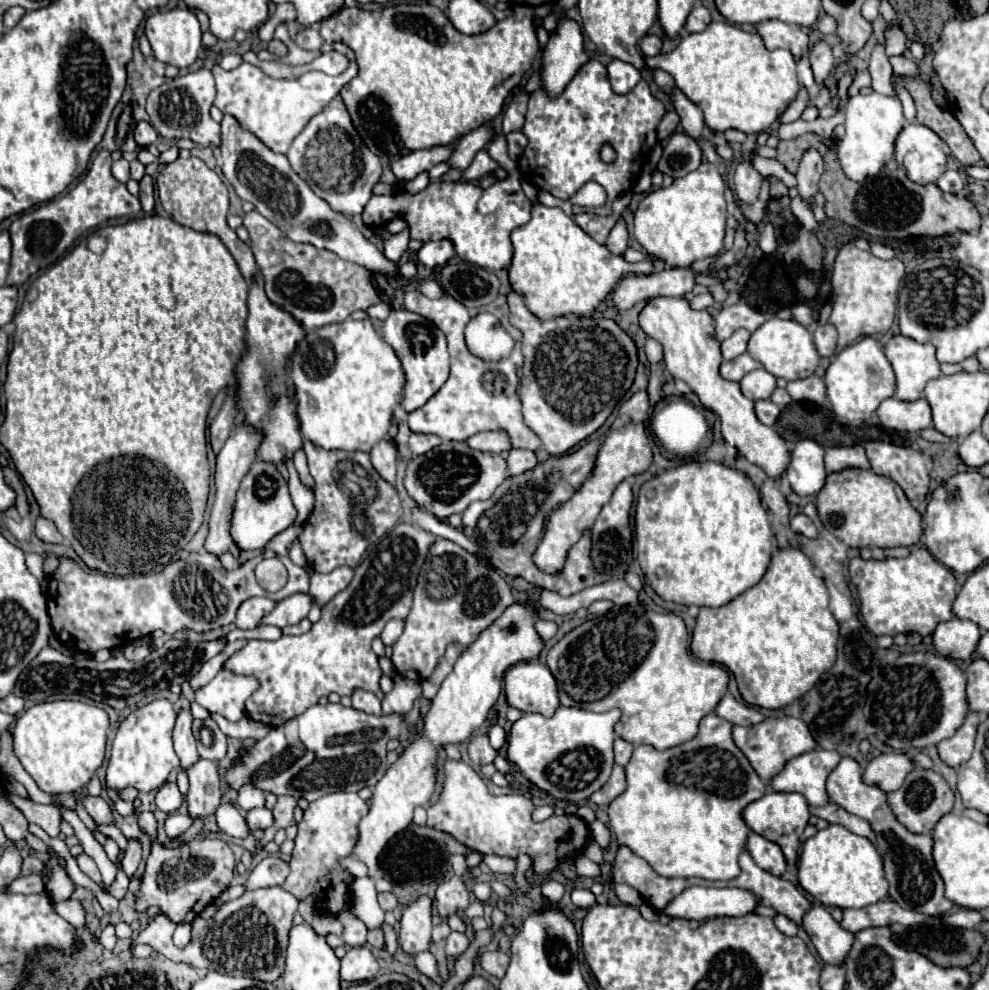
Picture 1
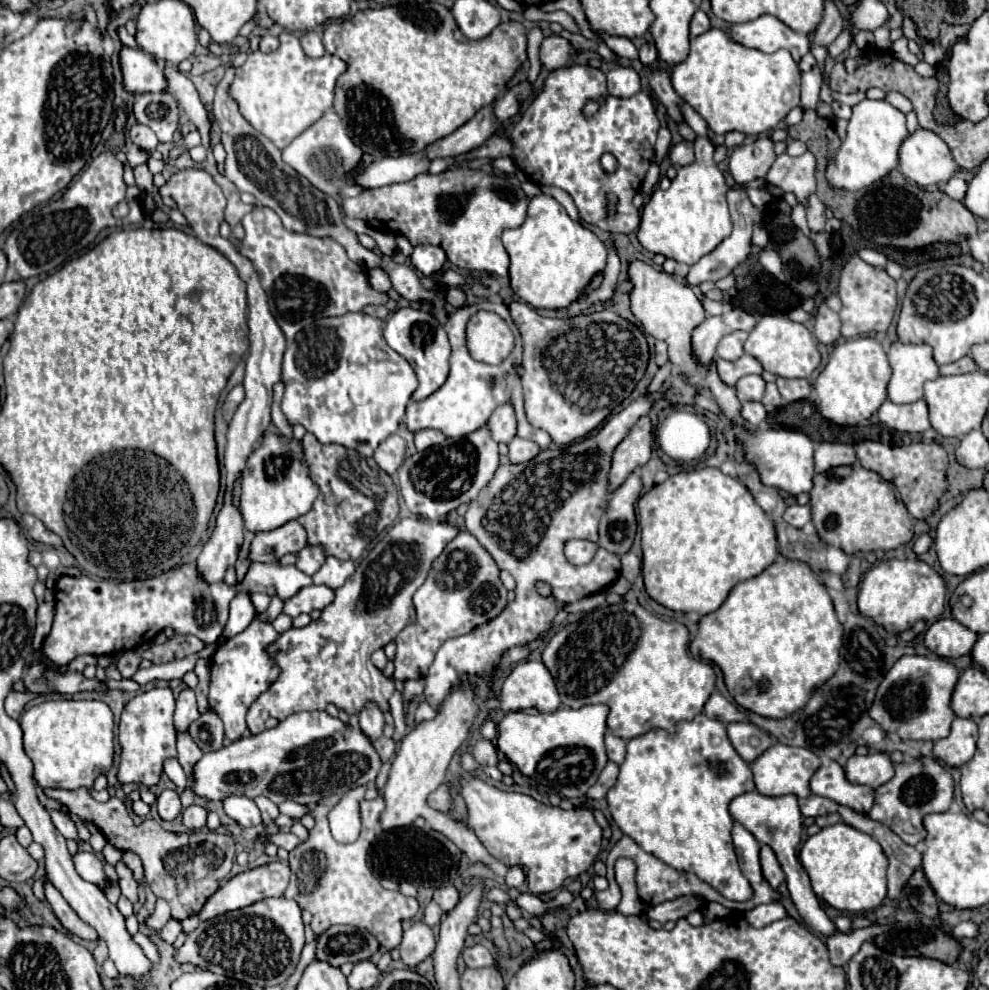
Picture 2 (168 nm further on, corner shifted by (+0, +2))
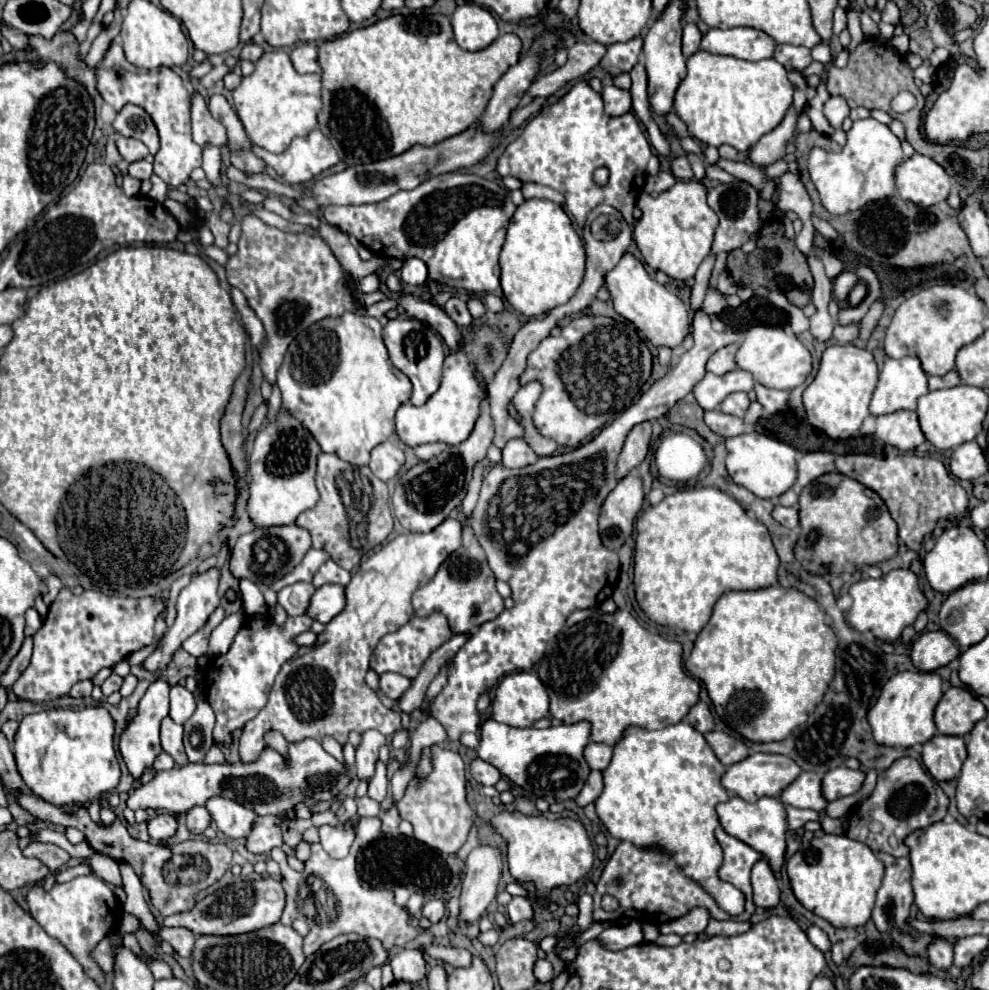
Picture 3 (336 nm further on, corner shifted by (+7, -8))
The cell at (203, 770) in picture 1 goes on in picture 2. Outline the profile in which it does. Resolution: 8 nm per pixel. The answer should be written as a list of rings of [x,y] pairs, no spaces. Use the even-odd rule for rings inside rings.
[[[177,733],[177,759],[189,779],[191,779],[193,765],[199,761],[201,755],[203,755],[203,751],[195,745],[195,741],[191,739],[189,733]]]

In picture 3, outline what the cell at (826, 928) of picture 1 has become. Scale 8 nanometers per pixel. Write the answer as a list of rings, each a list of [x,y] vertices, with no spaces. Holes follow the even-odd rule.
[[[730,797],[730,801],[726,803],[718,803],[716,805],[720,823],[724,827],[724,831],[740,841],[744,841],[746,845],[750,845],[754,851],[758,851],[760,855],[764,855],[776,875],[776,879],[780,881],[780,869],[784,865],[784,855],[786,855],[786,831],[788,831],[788,819],[786,819],[786,807],[780,799],[772,799],[772,797],[764,797],[758,799],[756,803],[746,803],[740,797]]]

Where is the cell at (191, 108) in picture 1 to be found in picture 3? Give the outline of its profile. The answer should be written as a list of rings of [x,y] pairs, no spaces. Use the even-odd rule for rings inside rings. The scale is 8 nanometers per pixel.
[[[126,105],[118,113],[118,117],[114,121],[114,129],[124,137],[140,139],[150,149],[152,155],[156,155],[156,151],[160,149],[160,137],[158,137],[154,121],[138,105]]]

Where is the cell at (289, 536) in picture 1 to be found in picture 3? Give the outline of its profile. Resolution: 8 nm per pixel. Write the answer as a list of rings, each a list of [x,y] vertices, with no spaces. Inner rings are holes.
[[[282,525],[282,527],[260,527],[254,529],[246,535],[242,535],[236,543],[236,547],[232,549],[230,555],[230,573],[236,579],[250,579],[256,585],[270,585],[272,581],[284,577],[288,571],[292,571],[292,567],[296,567],[300,563],[300,559],[306,555],[306,551],[310,549],[310,535],[308,531],[292,525]]]

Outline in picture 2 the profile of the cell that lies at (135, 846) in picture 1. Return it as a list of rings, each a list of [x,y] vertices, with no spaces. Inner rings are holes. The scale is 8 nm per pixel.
[[[119,861],[117,863],[117,875],[119,875],[119,887],[121,887],[121,893],[131,901],[131,903],[137,903],[137,883],[133,879],[133,873]]]

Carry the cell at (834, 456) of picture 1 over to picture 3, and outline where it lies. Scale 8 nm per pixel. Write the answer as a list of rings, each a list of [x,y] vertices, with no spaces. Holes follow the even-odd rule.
[[[814,451],[814,453],[804,453],[798,459],[798,479],[796,485],[798,489],[804,487],[806,483],[818,479],[820,475],[832,473],[836,471],[836,463],[834,463],[834,455],[828,451]]]

